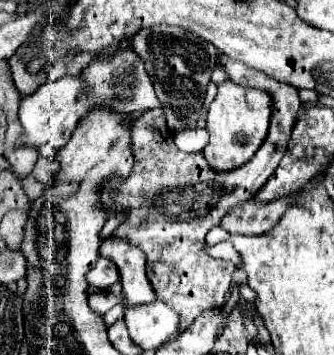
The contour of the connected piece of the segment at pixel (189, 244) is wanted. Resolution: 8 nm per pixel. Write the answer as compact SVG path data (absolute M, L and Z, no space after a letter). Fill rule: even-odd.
M225 55L219 57L221 63L227 69L227 75L231 81L239 85L249 85L257 89L265 89L273 97L273 115L269 125L269 135L259 147L259 153L247 161L247 165L239 167L239 175L233 169L231 173L215 173L215 169L209 169L205 157L201 153L183 153L175 147L171 139L171 131L167 129L165 115L161 109L151 109L143 117L135 119L131 125L131 137L133 137L133 155L135 165L141 175L143 167L143 179L139 179L139 189L129 189L129 179L123 181L117 195L111 195L109 215L117 209L129 209L129 191L141 199L147 199L139 217L139 225L135 229L139 235L129 237L129 219L117 229L117 235L123 235L131 241L131 245L137 245L147 255L147 277L151 285L155 287L155 295L159 301L175 309L179 313L179 333L199 317L199 313L207 311L211 305L223 305L231 287L231 277L235 267L231 262L215 259L205 253L207 249L207 233L219 225L221 217L229 213L235 205L241 205L243 201L255 197L255 193L267 183L267 179L275 173L279 167L279 161L283 159L283 153L287 149L287 141L291 137L293 123L297 119L301 99L297 95L297 89L291 85L285 85L281 81L275 81L267 77L265 73L259 73L251 67L247 67L241 61L229 59ZM229 183L229 191L225 185Z

